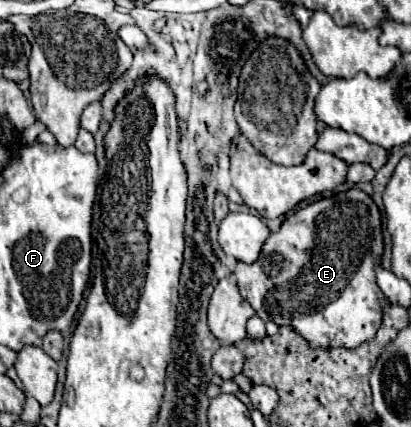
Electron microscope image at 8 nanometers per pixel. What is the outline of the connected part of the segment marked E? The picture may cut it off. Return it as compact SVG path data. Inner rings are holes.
M360 189L332 195L310 203L288 215L282 227L272 233L260 257L254 263L238 263L234 277L242 297L252 305L256 315L276 325L290 325L314 347L358 347L372 339L382 319L384 295L374 281L374 267L382 255L382 221L374 201Z

